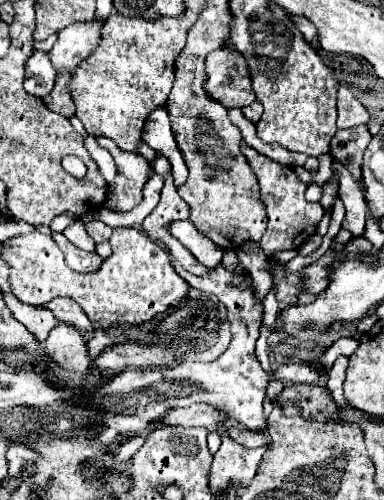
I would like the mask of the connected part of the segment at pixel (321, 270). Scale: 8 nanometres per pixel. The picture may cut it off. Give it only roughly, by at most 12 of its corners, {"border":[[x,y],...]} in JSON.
{"border":[[328,251],[310,267],[302,269],[306,289],[320,295],[328,285],[326,267],[342,259]]}

